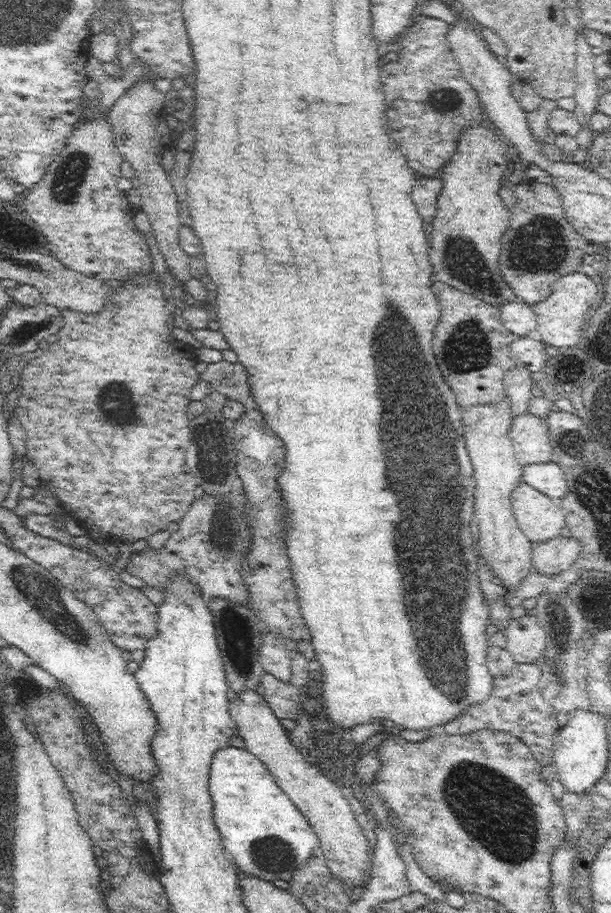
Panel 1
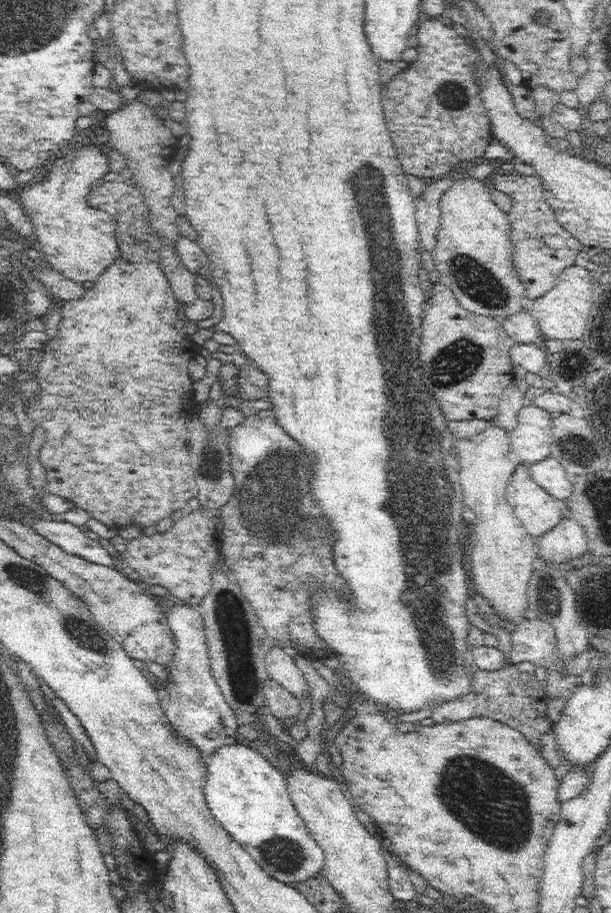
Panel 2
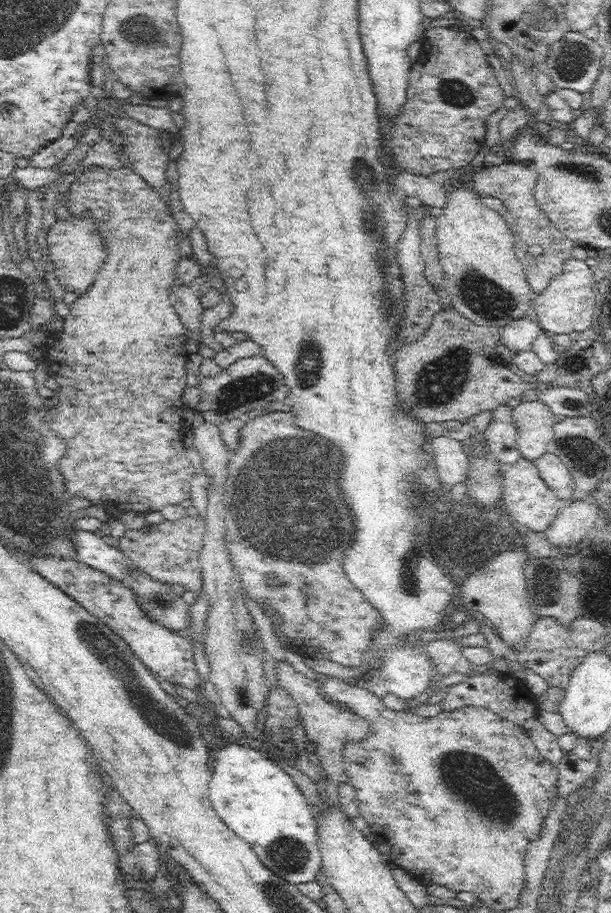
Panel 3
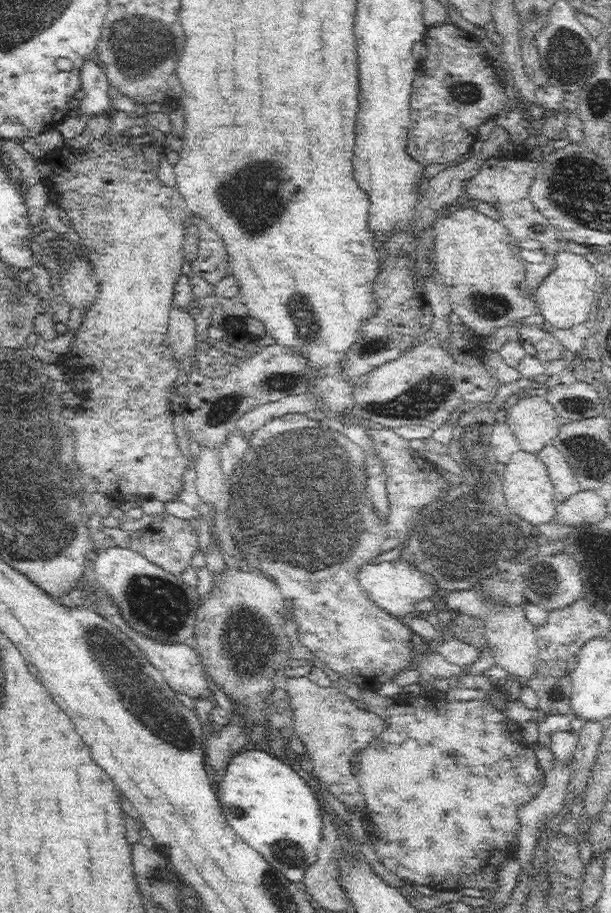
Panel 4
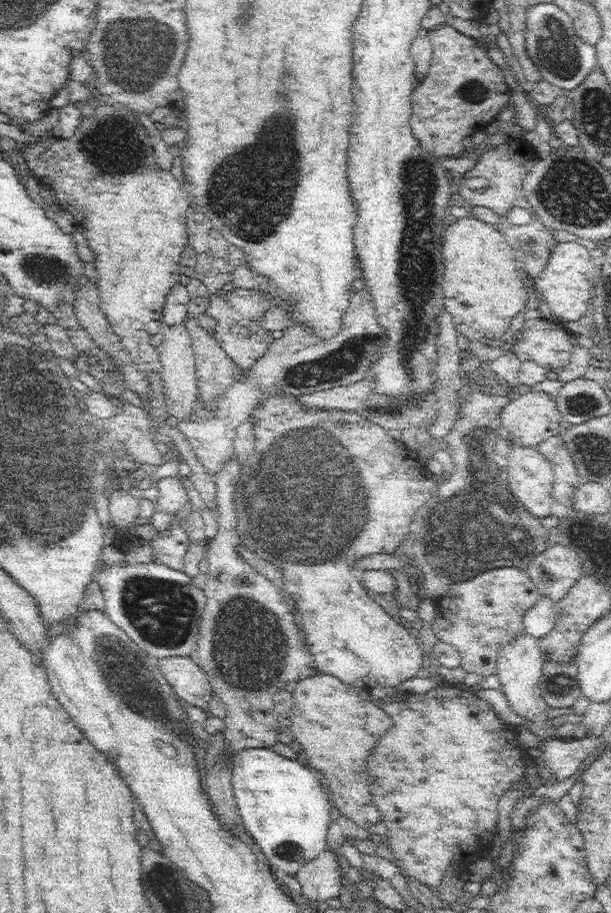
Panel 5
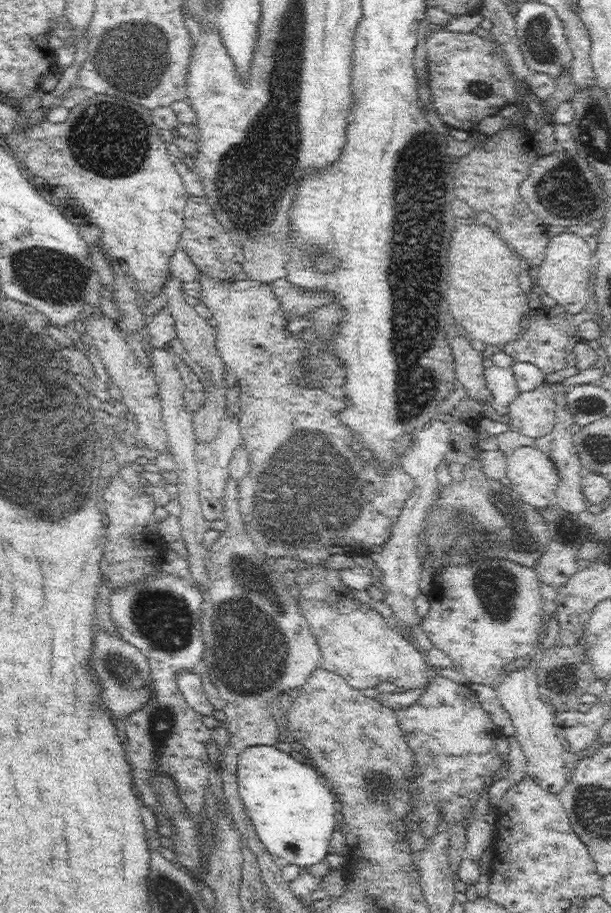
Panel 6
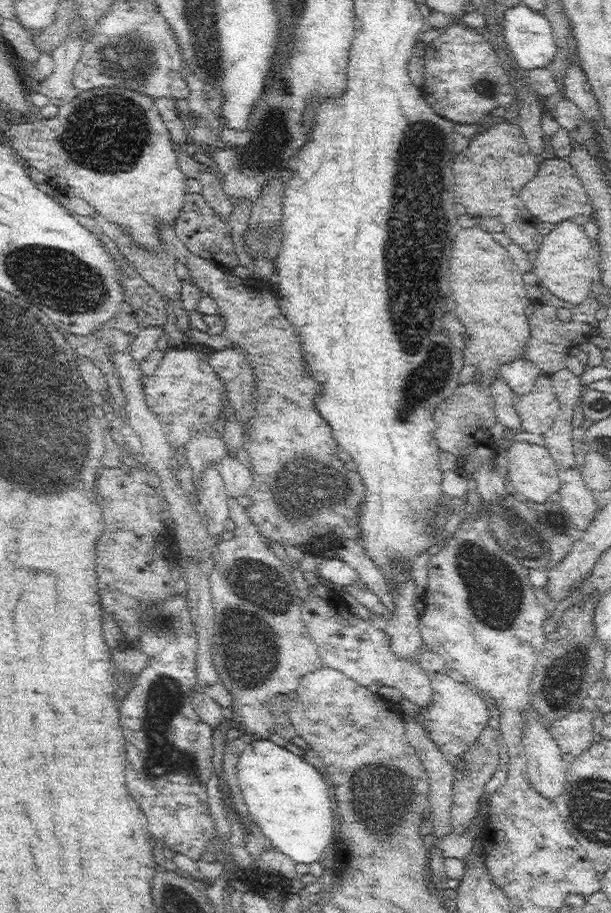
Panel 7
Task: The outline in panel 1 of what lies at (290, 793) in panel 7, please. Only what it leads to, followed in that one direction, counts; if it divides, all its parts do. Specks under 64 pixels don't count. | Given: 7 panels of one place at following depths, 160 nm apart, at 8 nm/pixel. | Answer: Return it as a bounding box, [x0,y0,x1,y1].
[206,746,319,882]

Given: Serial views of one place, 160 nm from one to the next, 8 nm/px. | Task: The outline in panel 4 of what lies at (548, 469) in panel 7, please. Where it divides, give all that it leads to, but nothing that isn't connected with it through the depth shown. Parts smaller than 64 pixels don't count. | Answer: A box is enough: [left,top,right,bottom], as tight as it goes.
[503,449,559,525]

